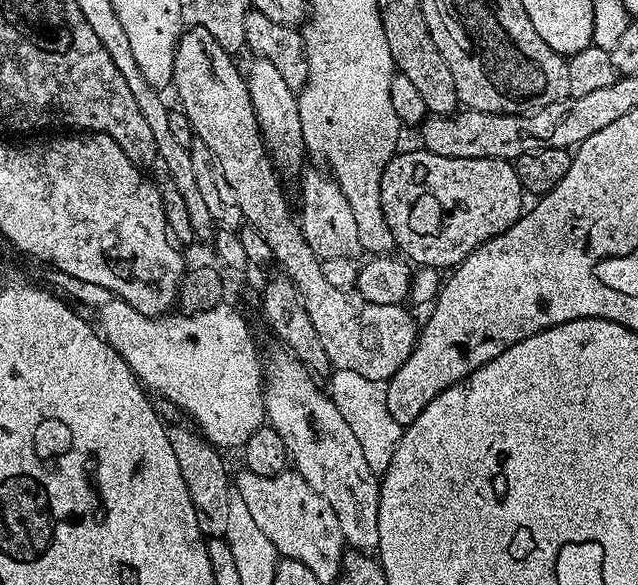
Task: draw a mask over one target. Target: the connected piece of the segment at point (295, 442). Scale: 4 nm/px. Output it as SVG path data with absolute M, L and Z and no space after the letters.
M305 363L298 364L298 389L264 389L266 421L280 431L284 447L288 447L293 468L336 511L347 544L361 553L373 554L378 548L379 474L368 467L364 451L356 435L348 428L336 403L314 379Z

